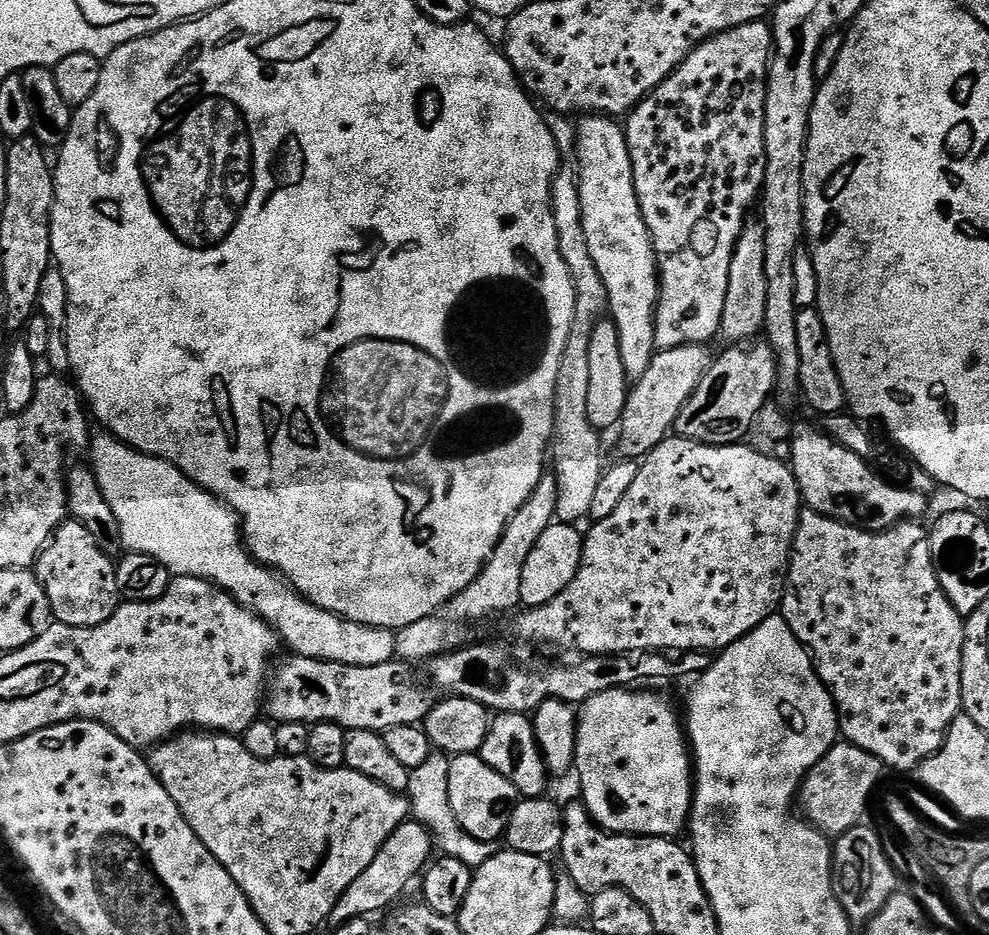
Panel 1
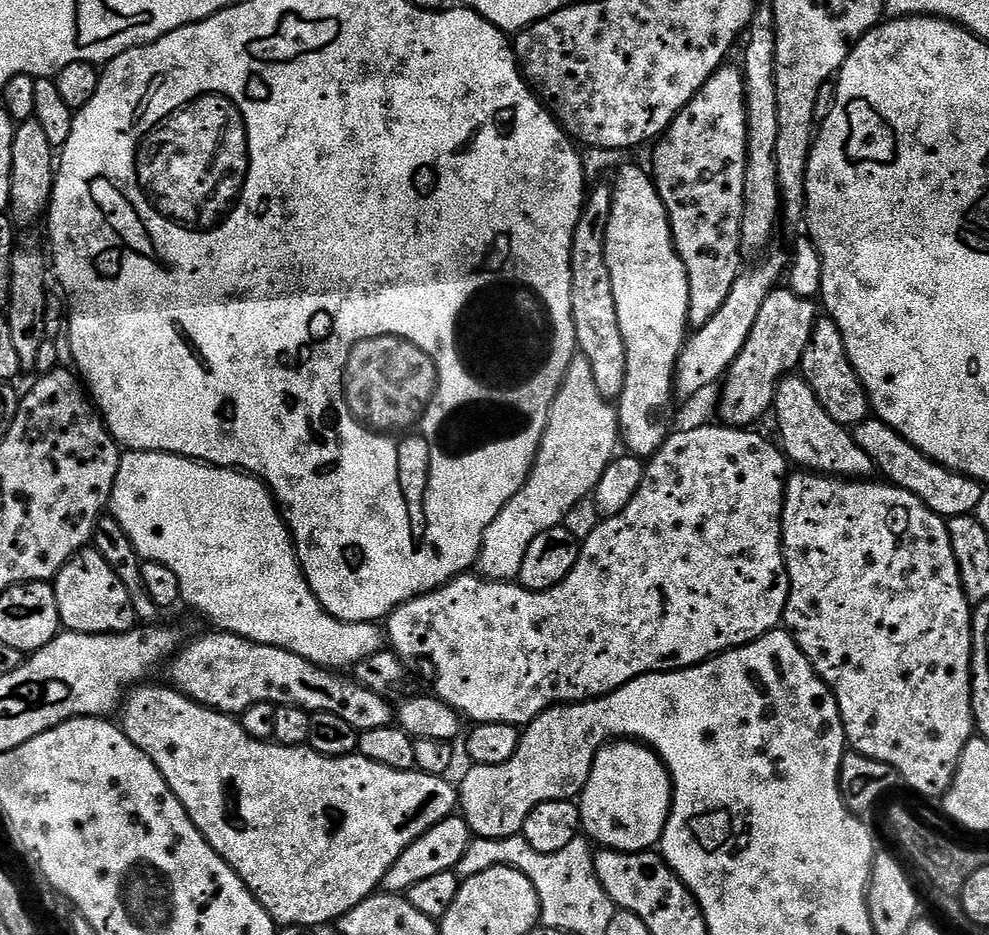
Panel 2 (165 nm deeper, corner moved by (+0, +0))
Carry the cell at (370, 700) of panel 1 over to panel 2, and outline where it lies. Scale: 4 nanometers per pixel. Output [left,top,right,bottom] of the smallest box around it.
[167,630,394,733]

